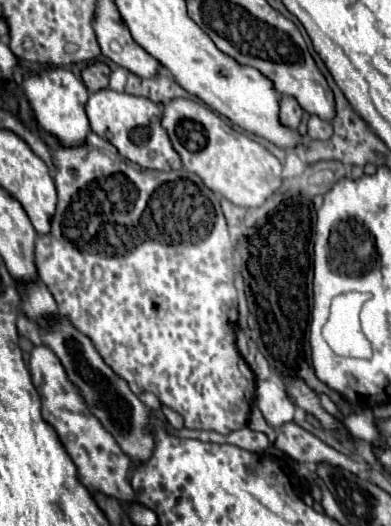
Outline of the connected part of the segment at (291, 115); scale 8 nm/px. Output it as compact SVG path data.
M284 96L282 102L280 102L280 124L290 128L290 130L296 130L298 124L300 124L300 118L302 118L302 108L300 104L290 98L290 96Z

